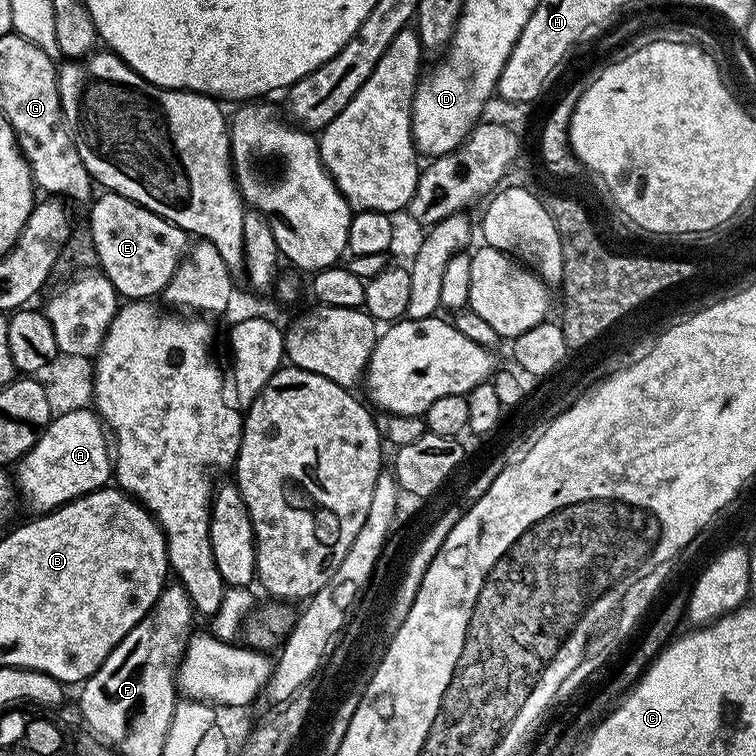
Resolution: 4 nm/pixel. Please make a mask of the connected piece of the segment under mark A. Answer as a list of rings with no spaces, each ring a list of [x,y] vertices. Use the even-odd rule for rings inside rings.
[[[91,407],[53,416],[35,446],[20,457],[16,470],[19,499],[21,496],[36,514],[52,512],[80,496],[97,492],[114,476],[114,456],[104,421]]]

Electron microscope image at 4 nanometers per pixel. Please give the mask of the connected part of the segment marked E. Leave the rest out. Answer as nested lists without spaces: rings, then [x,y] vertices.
[[[101,191],[91,201],[90,208],[88,232],[92,236],[88,236],[96,251],[95,263],[117,293],[128,300],[143,300],[155,297],[155,292],[163,293],[190,247],[189,233],[117,192]]]

